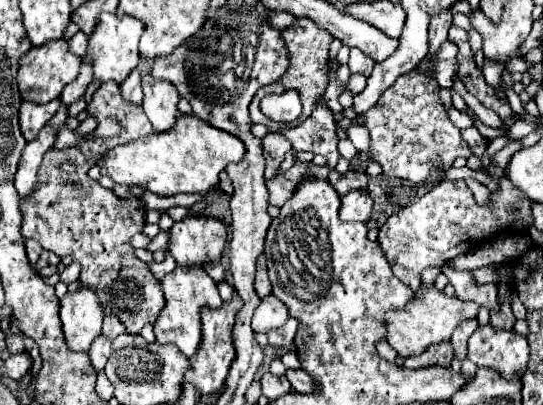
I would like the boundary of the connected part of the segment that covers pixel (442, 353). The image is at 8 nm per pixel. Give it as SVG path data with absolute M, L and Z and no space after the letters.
M442 341L438 345L430 345L426 353L418 353L418 357L408 357L404 361L406 369L420 369L420 367L430 367L430 365L450 365L454 357L450 341Z

